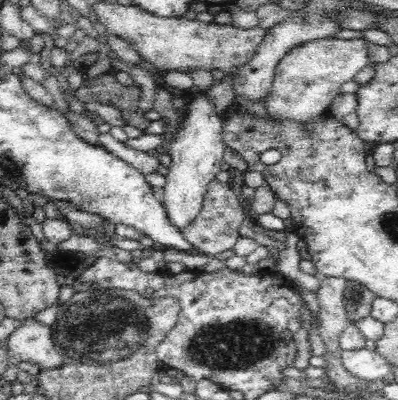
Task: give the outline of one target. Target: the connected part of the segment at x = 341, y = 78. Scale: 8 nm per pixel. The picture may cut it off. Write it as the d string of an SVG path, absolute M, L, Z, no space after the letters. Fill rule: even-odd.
M335 37L312 40L286 52L275 68L272 89L262 103L268 114L283 120L314 120L329 112L332 101L340 94L344 83L354 77L369 63L368 42L364 38L351 40Z

